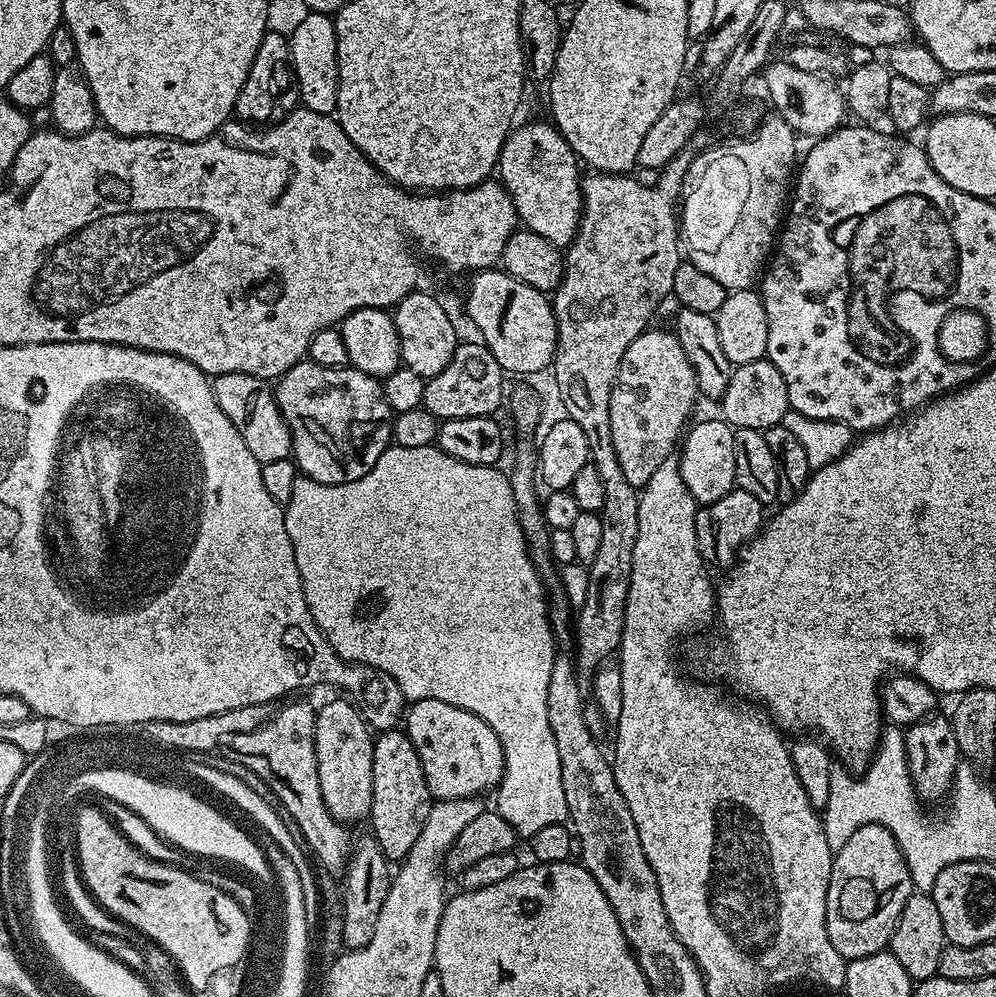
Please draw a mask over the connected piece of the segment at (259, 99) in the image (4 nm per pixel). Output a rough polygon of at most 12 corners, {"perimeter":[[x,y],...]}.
{"perimeter":[[265,32],[235,115],[284,119],[299,98],[289,37]]}

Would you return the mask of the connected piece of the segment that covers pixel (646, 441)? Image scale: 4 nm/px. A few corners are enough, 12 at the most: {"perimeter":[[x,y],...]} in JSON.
{"perimeter":[[675,334],[630,342],[610,394],[637,490],[677,451],[696,400]]}

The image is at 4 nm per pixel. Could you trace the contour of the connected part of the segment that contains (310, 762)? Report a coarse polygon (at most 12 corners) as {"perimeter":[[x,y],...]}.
{"perimeter":[[281,703],[226,741],[328,872],[354,836],[318,786],[316,708]]}

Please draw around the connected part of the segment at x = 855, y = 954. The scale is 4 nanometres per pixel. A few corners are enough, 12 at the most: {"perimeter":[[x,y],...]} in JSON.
{"perimeter":[[894,834],[832,857],[826,934],[845,961],[891,945],[913,891]]}

